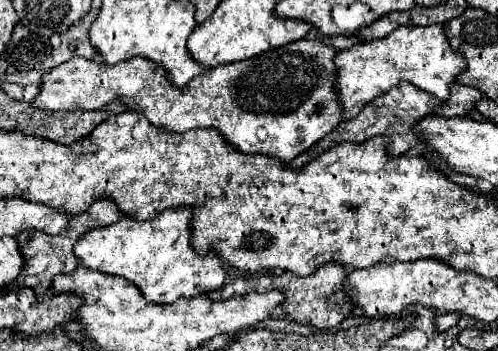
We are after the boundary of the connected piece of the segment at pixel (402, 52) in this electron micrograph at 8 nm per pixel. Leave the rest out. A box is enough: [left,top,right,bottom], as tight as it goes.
[335,24,467,120]

